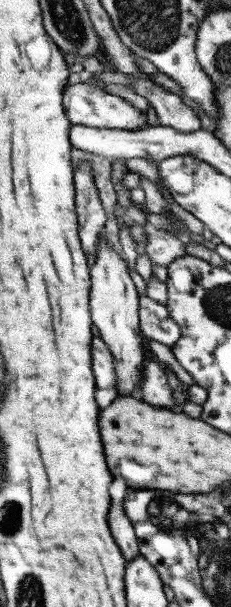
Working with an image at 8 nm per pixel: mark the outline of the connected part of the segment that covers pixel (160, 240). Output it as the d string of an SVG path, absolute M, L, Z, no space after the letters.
M141 224L141 229L146 236L146 256L152 266L167 267L174 258L188 256L185 252L185 241L182 238L174 237L170 233L162 233L162 230L157 229L152 224Z

